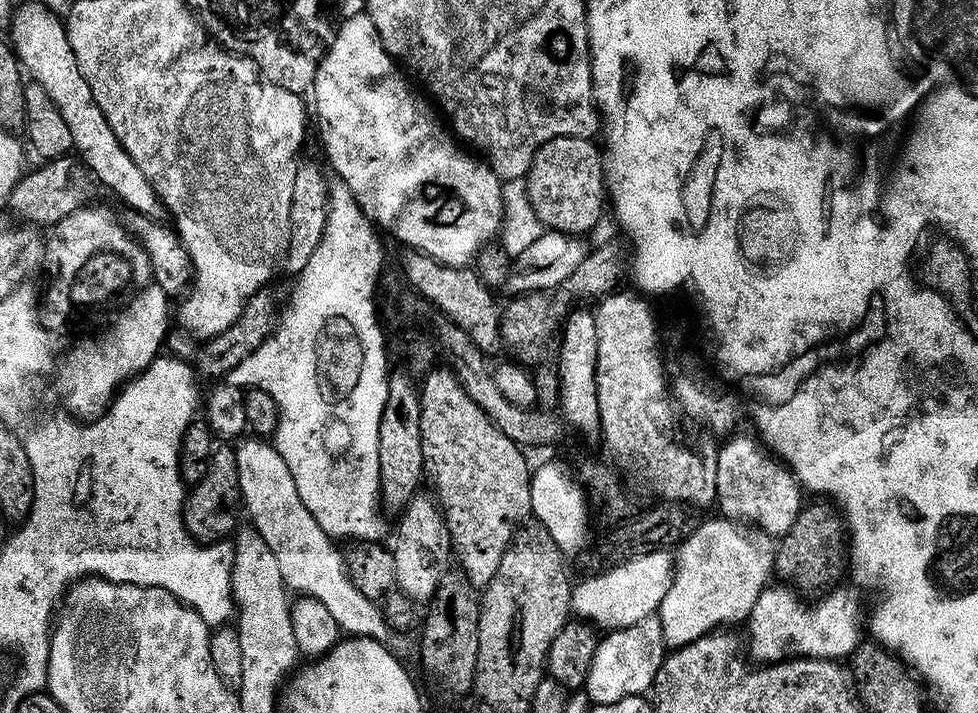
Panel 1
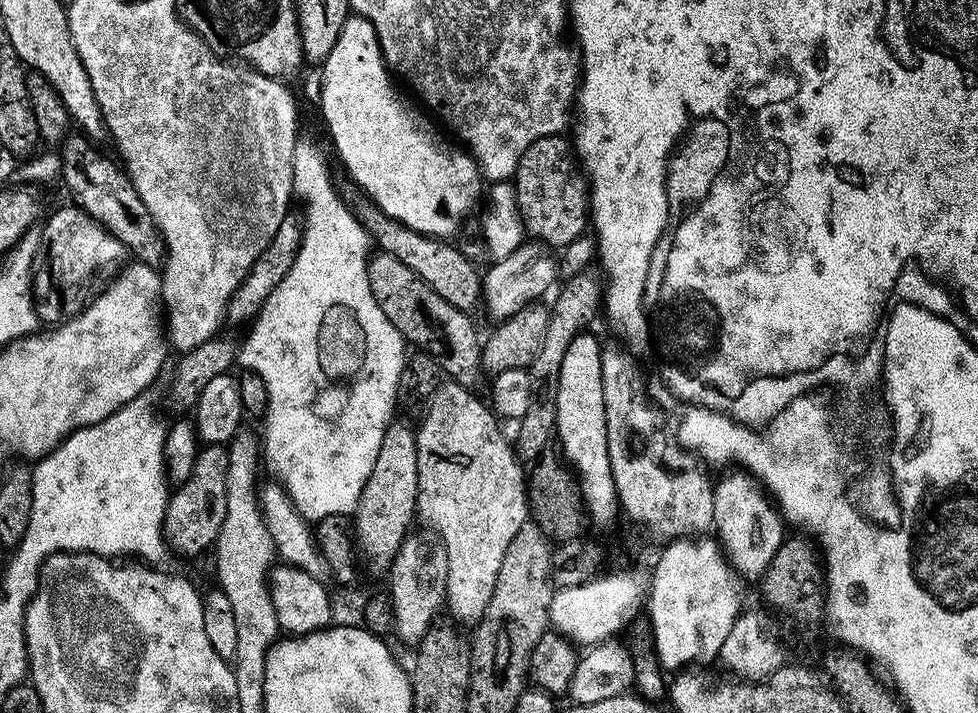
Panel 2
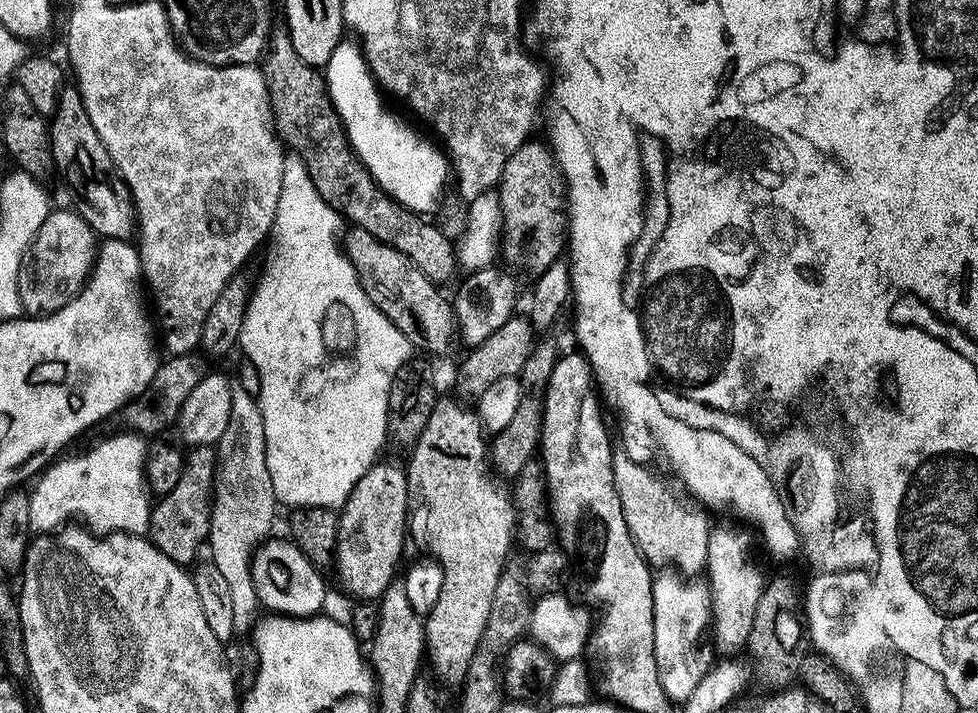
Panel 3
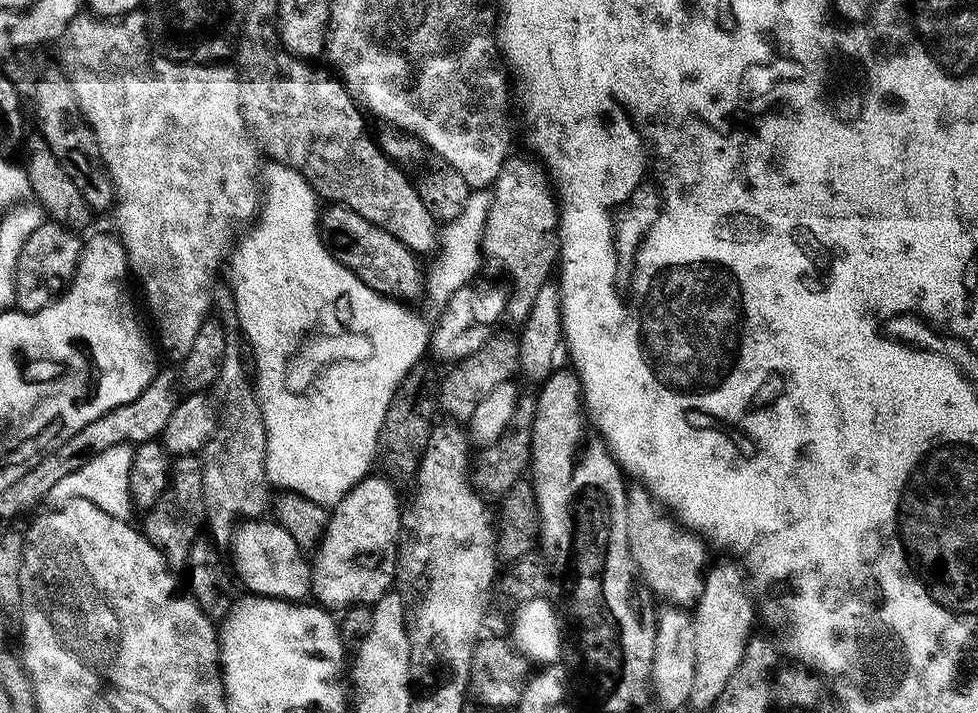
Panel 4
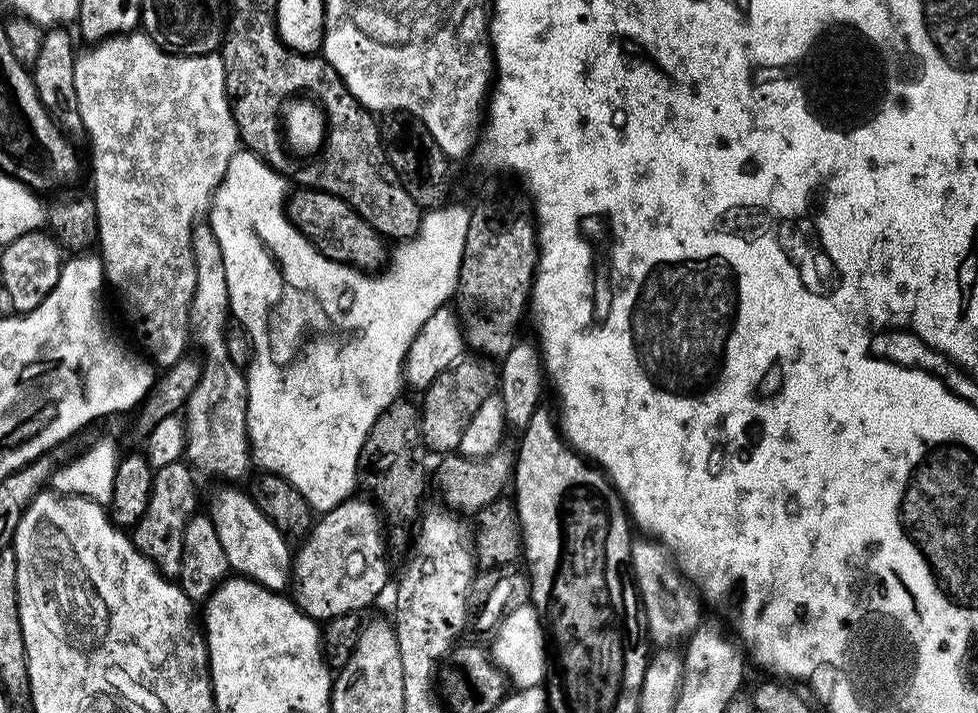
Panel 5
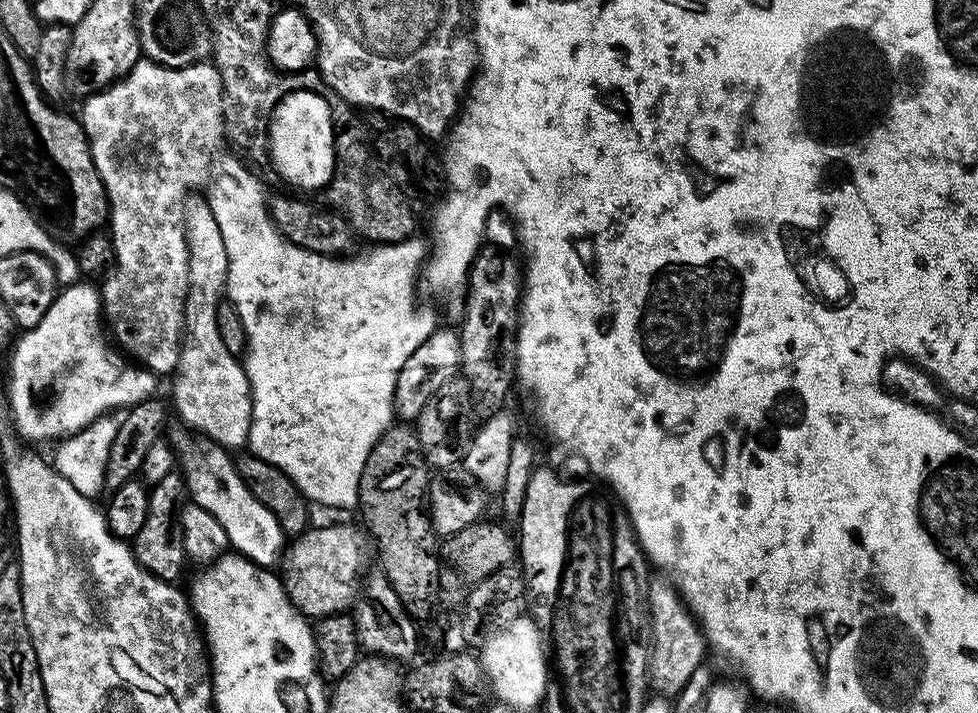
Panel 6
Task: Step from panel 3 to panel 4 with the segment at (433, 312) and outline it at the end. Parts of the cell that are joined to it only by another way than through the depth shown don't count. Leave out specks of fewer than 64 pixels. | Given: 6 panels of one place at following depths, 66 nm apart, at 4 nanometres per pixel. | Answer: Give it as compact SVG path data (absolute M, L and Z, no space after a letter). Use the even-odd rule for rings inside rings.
M329 203L320 208L320 237L332 249L336 259L341 260L349 270L370 290L379 296L386 296L401 302L416 300L426 288L426 276L420 272L417 253L407 248L398 238L386 230L374 226L362 214L350 210L344 204Z

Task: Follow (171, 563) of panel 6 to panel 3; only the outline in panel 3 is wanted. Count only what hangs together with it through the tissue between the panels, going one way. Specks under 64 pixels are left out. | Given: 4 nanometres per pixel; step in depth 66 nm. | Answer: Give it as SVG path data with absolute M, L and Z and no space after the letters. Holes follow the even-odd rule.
M213 445L192 448L185 455L182 478L178 478L174 490L155 501L152 515L148 517L147 539L176 564L191 565L197 559L195 556L199 554L200 548L202 552L208 539L215 491L216 448Z

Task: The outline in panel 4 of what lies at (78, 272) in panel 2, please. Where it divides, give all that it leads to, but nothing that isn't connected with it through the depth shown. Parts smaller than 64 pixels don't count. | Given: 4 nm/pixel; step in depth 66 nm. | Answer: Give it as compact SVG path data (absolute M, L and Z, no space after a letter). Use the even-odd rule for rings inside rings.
M41 222L26 238L16 263L14 282L15 307L22 312L37 312L52 303L72 282L76 275L76 263L80 261L82 240L73 229L63 228L61 224Z

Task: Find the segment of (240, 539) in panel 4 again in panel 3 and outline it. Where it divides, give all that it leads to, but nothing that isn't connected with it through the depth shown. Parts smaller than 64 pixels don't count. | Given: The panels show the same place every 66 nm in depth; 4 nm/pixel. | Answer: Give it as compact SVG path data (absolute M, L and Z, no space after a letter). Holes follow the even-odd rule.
M269 538L252 556L254 590L260 599L260 607L278 616L303 618L317 615L324 604L324 580L320 576L323 576L321 569L314 567L300 547L288 538Z

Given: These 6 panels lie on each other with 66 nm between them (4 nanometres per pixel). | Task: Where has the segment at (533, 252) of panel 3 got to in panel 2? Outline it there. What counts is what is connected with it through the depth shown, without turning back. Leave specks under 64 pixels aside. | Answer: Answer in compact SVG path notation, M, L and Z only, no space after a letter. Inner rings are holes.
M563 135L547 136L536 139L526 148L525 154L519 159L516 175L512 185L516 192L516 206L520 211L520 221L524 224L524 231L533 241L541 245L572 244L587 229L590 224L590 194L587 181L583 173L572 166L574 158L571 143L564 140Z

